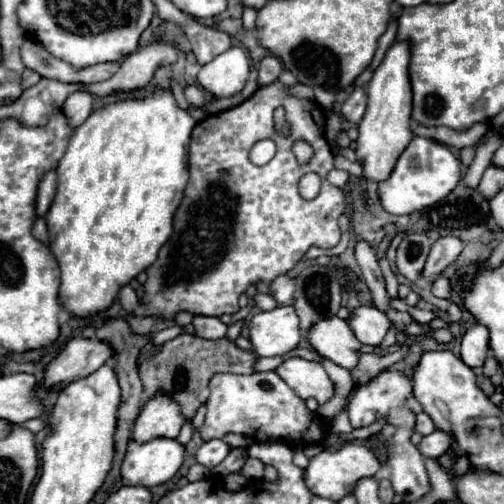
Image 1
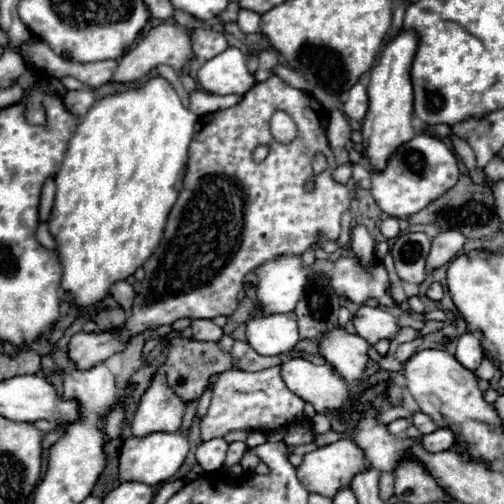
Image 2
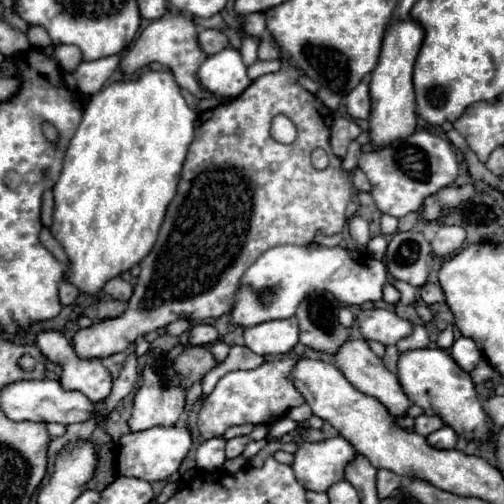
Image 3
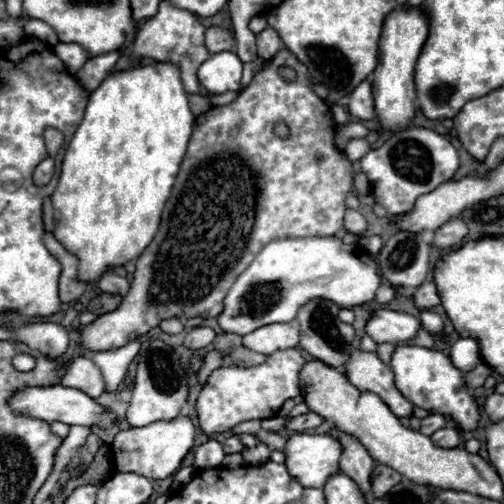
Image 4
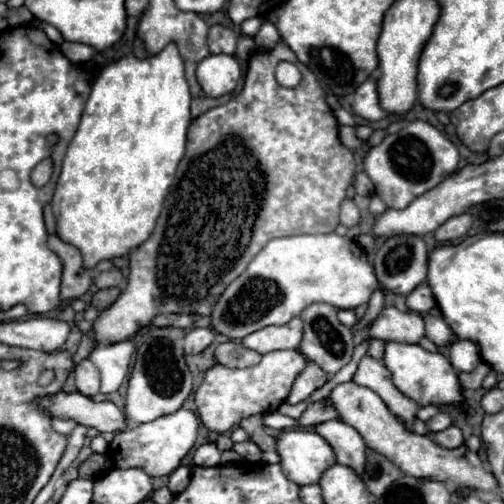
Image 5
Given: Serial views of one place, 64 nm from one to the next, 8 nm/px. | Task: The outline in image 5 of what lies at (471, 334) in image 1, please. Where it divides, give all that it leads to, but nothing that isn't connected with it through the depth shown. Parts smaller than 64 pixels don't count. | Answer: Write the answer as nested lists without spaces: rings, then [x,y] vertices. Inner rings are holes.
[[[456,340],[450,346],[450,362],[460,372],[472,372],[480,362],[478,346],[472,340]]]

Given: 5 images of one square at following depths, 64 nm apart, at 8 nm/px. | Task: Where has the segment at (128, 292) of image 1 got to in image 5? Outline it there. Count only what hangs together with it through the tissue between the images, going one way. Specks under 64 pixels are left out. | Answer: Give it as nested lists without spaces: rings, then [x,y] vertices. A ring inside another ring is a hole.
[[[110,270],[110,272],[100,272],[100,274],[96,274],[94,284],[96,284],[98,288],[120,288],[120,290],[122,290],[124,284],[126,284],[126,278],[122,276],[120,270]]]

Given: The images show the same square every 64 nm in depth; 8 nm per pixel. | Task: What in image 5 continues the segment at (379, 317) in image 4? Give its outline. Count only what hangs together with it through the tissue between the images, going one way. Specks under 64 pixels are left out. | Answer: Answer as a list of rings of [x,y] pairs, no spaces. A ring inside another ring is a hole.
[[[384,308],[370,324],[370,338],[384,342],[416,344],[424,336],[424,320],[416,312],[400,312],[398,308]]]

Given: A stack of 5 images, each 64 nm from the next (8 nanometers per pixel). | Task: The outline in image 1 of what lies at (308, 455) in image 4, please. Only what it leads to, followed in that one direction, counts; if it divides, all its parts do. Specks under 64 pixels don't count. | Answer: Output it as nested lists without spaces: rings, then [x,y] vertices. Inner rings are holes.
[[[346,444],[338,452],[320,452],[318,456],[310,458],[310,464],[306,468],[306,486],[310,488],[312,494],[340,502],[344,496],[350,494],[350,490],[358,484],[362,478],[374,478],[378,470],[382,468],[382,462],[376,458],[376,454],[366,448],[366,446],[356,446],[356,444]]]

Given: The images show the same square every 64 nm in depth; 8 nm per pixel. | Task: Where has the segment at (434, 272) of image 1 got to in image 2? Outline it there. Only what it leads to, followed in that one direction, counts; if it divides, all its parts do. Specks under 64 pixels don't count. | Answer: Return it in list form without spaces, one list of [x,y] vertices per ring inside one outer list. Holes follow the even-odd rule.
[[[440,232],[432,240],[432,250],[426,260],[426,270],[432,272],[448,262],[452,262],[464,246],[464,236],[460,232]]]

